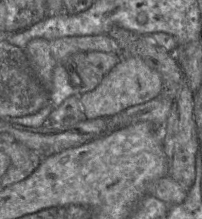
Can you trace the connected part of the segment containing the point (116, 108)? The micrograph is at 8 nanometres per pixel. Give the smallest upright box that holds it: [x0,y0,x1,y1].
[80,56,163,119]

